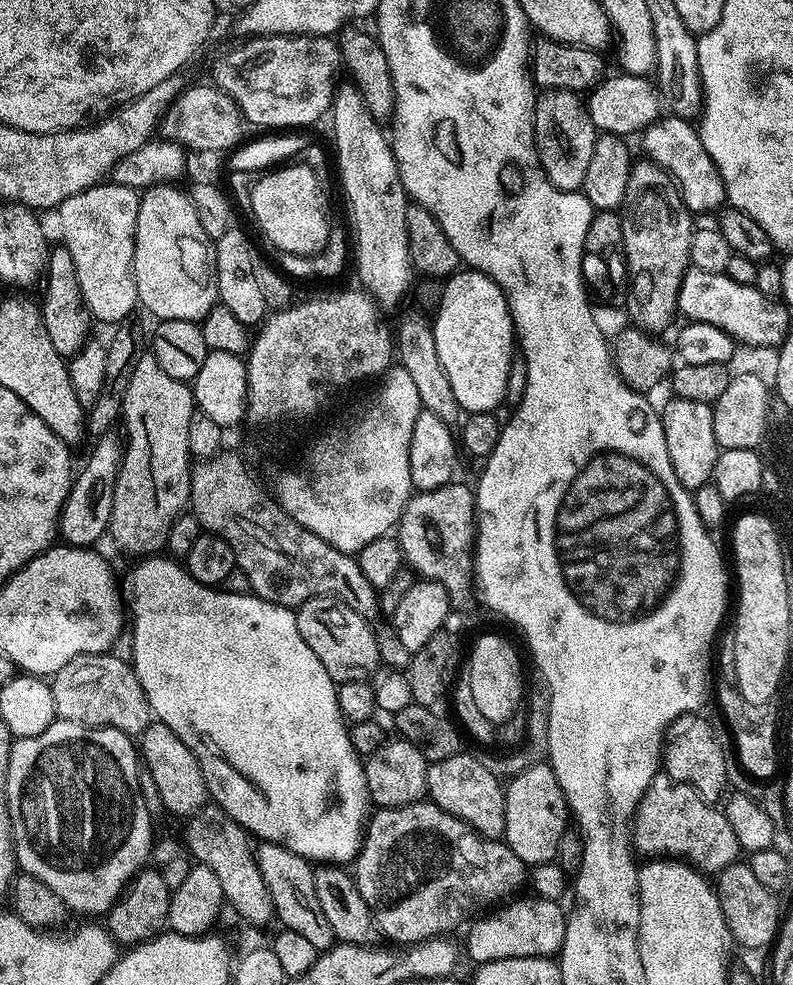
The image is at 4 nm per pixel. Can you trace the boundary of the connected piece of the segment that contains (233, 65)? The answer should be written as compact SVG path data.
M261 36L251 37L216 59L212 66L213 85L228 95L237 105L243 119L266 130L296 130L306 128L329 113L335 90L336 76L342 68L340 47L327 36Z

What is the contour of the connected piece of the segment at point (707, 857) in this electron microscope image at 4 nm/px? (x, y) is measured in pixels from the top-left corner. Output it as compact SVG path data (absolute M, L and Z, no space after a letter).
M659 772L652 780L652 785L644 792L640 804L636 807L634 817L634 844L637 849L652 852L656 856L669 856L672 858L687 858L699 871L706 874L718 874L726 866L737 863L742 849L734 830L731 829L729 819L724 812L715 805L708 804L693 787L686 786Z

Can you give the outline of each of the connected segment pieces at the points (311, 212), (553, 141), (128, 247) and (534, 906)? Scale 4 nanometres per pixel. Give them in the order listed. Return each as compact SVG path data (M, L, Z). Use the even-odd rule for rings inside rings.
M298 162L277 167L261 175L253 186L250 210L261 234L276 250L312 256L324 249L332 229L330 219L328 220L328 200L324 197L324 188L320 185L315 170L296 163Z
M550 88L537 95L534 110L536 153L546 178L558 190L578 192L583 189L597 135L597 128L585 108L585 101L577 93Z
M101 182L66 198L59 206L60 232L64 235L62 244L70 250L70 258L74 258L74 270L78 270L78 286L82 290L84 305L88 307L93 321L105 320L106 323L112 324L111 326L116 326L127 321L124 319L138 308L132 263L140 198L141 193L135 188L125 184Z
M529 896L522 900L514 898L487 913L486 918L477 917L464 941L464 950L474 964L500 961L502 958L553 957L560 951L565 940L567 915L554 900Z

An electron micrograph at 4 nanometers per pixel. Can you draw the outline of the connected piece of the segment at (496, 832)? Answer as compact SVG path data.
M461 750L457 756L442 758L442 762L428 765L426 796L431 803L466 822L480 836L488 840L501 839L506 830L505 785L501 777L486 770L479 755L467 756Z

